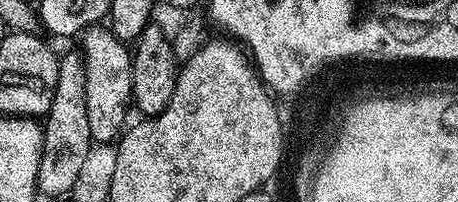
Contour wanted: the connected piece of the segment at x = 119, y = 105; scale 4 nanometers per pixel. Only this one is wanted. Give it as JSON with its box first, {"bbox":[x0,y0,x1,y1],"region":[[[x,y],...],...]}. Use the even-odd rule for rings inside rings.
{"bbox":[83,28,133,144],"region":[[[108,28],[90,29],[84,38],[83,53],[87,68],[87,120],[91,124],[91,136],[94,143],[113,144],[120,139],[130,121],[129,110],[131,111],[130,102],[133,97],[131,84],[133,55],[130,47],[117,39]]]}

